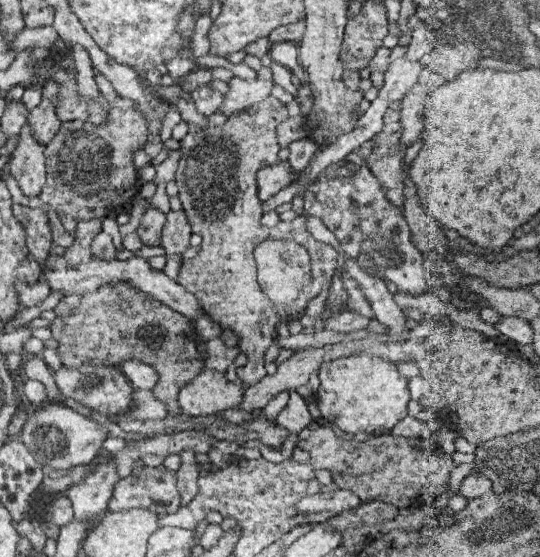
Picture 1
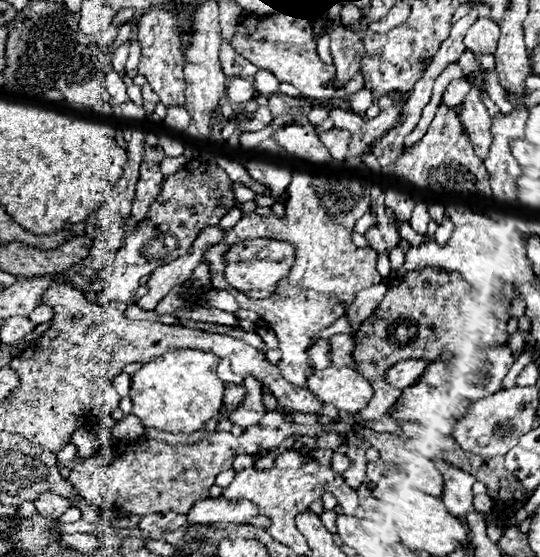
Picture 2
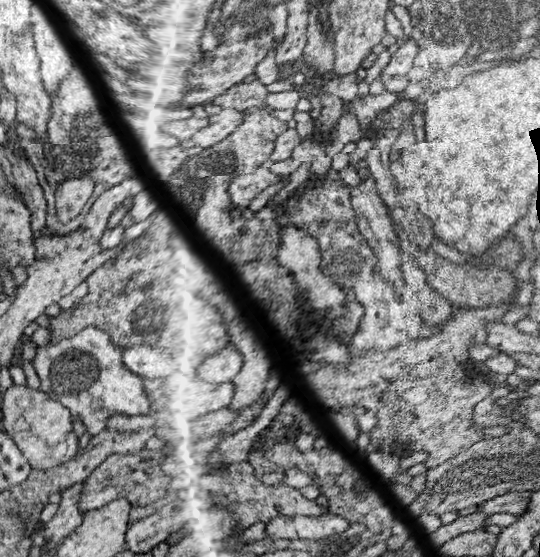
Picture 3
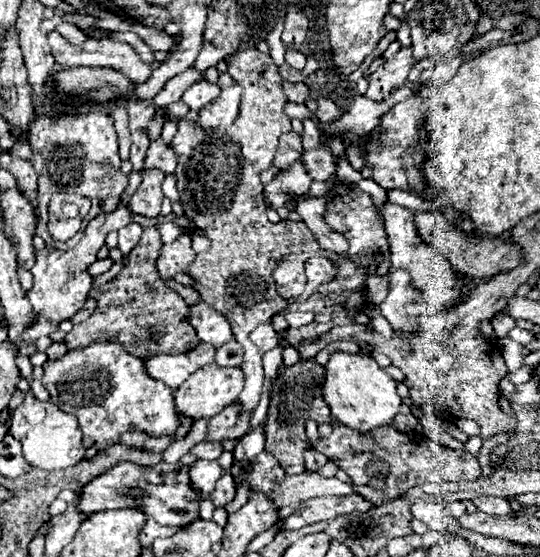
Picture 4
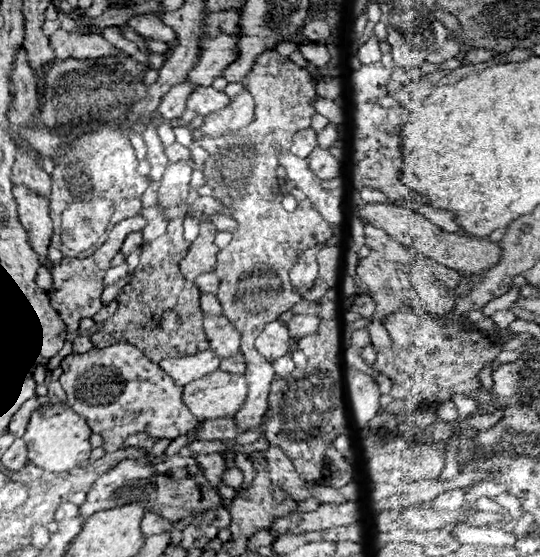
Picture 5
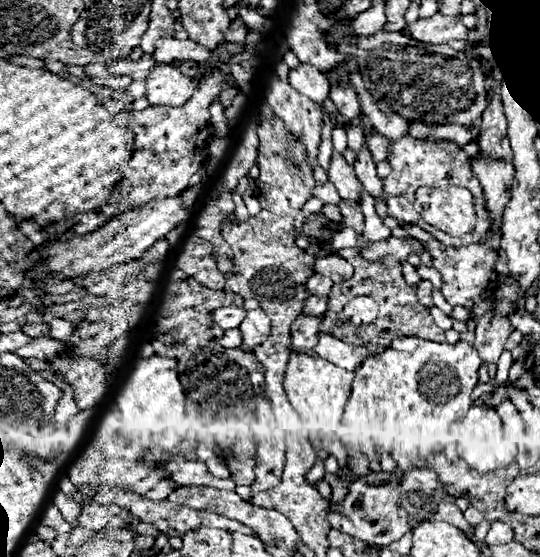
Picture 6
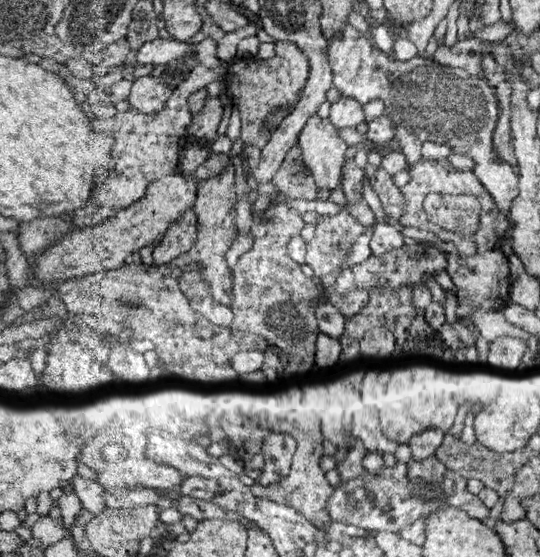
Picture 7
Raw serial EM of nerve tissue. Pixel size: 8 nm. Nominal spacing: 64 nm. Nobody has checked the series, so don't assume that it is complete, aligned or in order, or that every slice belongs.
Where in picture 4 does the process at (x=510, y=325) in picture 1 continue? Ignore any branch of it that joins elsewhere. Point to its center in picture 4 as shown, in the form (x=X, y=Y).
(x=517, y=335)

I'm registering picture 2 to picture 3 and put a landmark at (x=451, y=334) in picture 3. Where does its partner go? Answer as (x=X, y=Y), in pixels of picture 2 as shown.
(x=64, y=299)

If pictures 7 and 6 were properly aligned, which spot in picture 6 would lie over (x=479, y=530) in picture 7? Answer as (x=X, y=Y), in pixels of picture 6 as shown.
(x=469, y=545)

